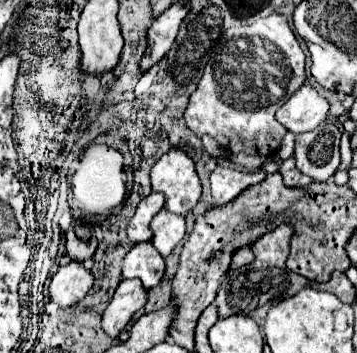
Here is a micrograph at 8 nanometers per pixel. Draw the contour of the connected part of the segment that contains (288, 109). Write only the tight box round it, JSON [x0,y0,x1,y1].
[276,83,328,135]

